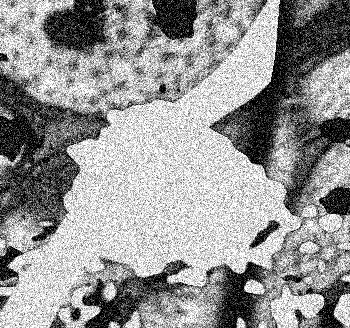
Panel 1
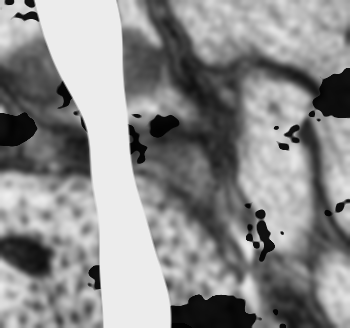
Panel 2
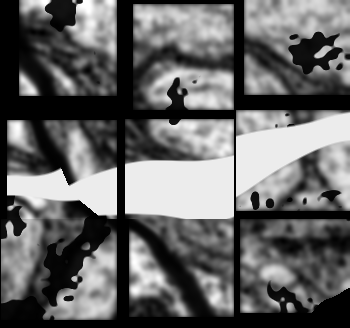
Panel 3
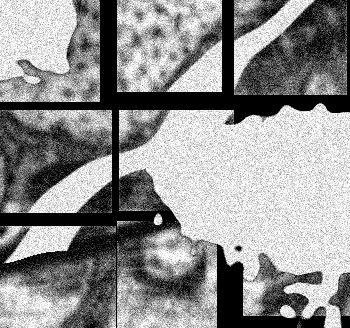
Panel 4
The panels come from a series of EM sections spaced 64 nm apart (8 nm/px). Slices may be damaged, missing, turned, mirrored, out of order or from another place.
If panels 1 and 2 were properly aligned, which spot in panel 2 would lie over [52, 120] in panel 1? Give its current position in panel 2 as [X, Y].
[24, 157]

